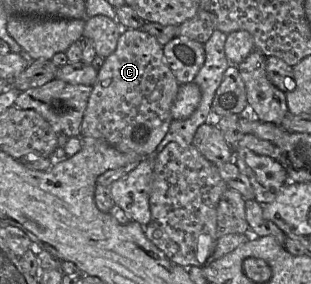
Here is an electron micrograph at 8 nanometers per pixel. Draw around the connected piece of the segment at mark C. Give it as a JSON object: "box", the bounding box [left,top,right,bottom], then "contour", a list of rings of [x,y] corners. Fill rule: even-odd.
{"box":[80,29,180,157],"contour":[[[123,29],[116,50],[103,60],[92,86],[80,136],[104,140],[122,153],[134,152],[141,157],[154,156],[173,121],[171,108],[180,85],[168,65],[163,46],[155,37],[142,29]]]}

